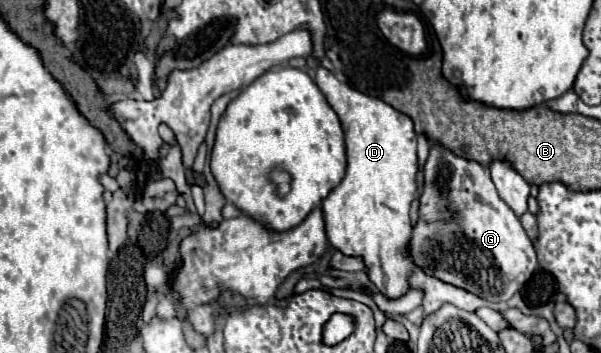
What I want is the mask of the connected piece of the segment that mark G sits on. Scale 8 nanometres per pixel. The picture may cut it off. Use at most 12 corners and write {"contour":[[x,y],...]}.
{"contour":[[434,141],[408,243],[492,303],[538,263],[488,169]]}

